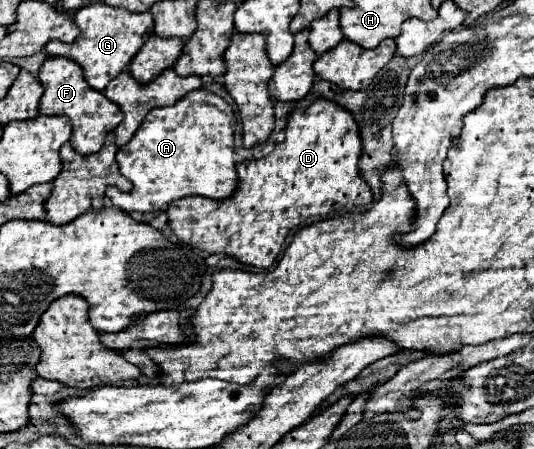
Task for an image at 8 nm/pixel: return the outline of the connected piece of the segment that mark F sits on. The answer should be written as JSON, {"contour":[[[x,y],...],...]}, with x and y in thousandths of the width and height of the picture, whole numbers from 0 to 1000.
{"contour":[[[88,129],[73,156],[73,183],[81,187],[81,200],[84,200],[77,214],[73,249],[77,254],[118,254],[133,267],[137,298],[133,298],[129,316],[140,339],[148,339],[148,343],[185,339],[185,330],[193,325],[197,298],[215,290],[223,267],[230,267],[223,236],[215,227],[200,223],[200,214],[193,214],[193,205],[174,200],[159,183],[155,156],[125,129]]]}

